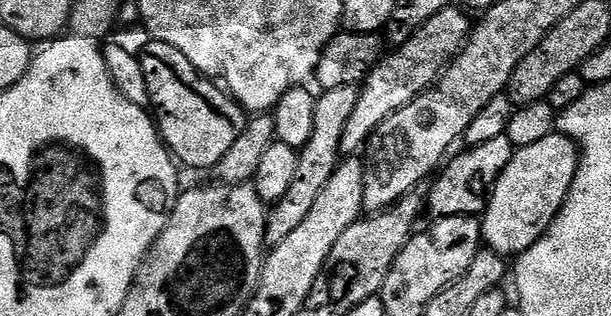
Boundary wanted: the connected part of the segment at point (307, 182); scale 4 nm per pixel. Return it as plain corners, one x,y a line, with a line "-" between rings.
339,86
338,88
324,89
324,91
317,96
315,127
311,134
311,142
307,142
307,146
303,146
299,149
299,167
295,169
295,174
297,175
295,182
291,182
291,190
287,190
287,194
285,194
277,204
272,205
267,212
265,243
270,249
279,246
279,242
283,242
283,238
287,238
287,234
291,234
291,230
295,230
295,226
299,226
299,222
303,222
303,218
307,218
307,214
310,212
311,206
315,206
315,201
319,198
323,186
327,186
327,182
331,182
337,165
340,164
343,159
341,155
343,130
347,130
347,122
350,121
351,114
355,111
357,93
358,89
354,86

